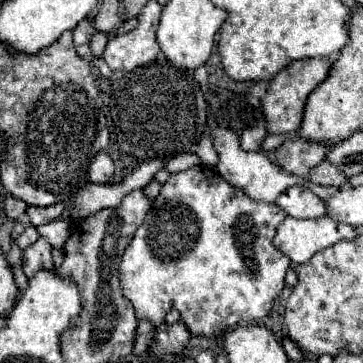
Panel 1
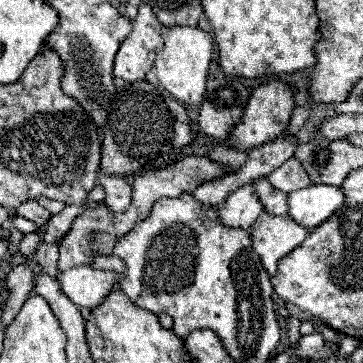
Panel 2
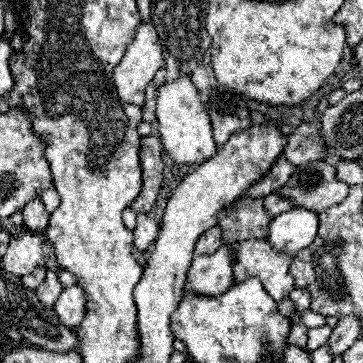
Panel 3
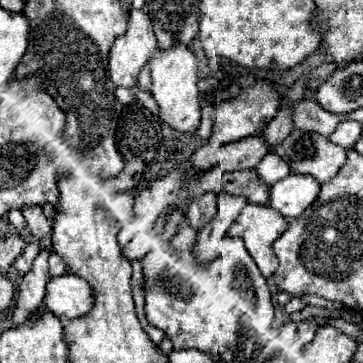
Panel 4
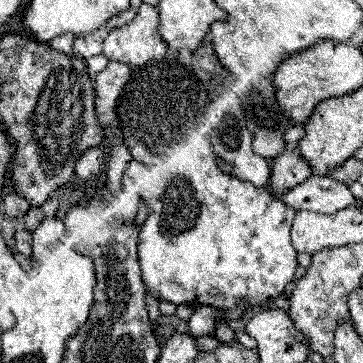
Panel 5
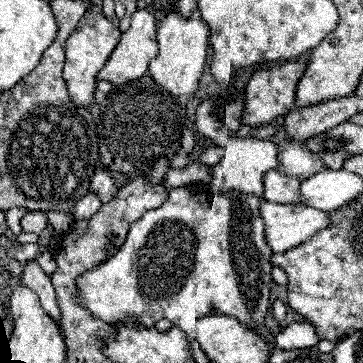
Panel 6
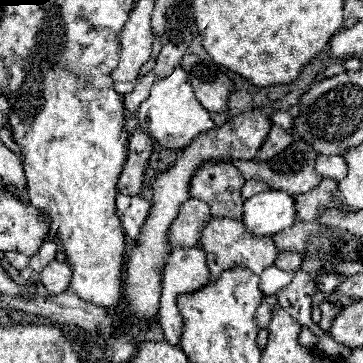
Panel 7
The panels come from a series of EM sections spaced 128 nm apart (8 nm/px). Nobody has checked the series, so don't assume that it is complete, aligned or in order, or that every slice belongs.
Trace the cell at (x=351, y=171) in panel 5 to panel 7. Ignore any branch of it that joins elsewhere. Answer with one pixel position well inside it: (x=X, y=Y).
(x=252, y=187)

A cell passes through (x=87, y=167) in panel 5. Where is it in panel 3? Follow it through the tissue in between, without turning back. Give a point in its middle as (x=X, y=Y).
(x=145, y=233)

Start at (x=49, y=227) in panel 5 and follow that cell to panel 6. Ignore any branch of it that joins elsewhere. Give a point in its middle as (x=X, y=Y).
(x=32, y=276)

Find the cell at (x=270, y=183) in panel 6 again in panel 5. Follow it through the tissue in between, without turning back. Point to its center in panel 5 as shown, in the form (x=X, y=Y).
(x=321, y=194)

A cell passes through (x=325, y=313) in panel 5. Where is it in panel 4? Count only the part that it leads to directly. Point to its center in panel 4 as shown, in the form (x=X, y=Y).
(x=362, y=206)

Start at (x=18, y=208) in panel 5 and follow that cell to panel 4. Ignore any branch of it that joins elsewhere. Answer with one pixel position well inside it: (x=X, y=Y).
(x=0, y=229)

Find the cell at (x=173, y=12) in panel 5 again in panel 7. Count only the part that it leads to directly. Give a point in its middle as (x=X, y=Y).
(x=175, y=116)

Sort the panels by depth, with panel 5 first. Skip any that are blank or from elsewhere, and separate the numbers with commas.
5, 1, 6, 2, 4, 3, 7

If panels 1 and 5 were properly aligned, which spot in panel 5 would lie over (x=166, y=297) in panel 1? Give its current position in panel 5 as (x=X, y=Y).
(x=170, y=294)

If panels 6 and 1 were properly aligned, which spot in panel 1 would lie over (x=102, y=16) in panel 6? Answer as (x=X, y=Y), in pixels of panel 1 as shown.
(x=111, y=7)

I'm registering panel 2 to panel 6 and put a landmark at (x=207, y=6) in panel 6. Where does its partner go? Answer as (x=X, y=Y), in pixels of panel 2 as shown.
(x=217, y=0)

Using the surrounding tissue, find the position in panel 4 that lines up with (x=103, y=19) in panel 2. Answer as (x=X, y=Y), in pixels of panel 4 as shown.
(x=99, y=24)

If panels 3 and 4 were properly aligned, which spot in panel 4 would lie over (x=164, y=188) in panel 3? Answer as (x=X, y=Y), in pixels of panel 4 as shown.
(x=149, y=172)

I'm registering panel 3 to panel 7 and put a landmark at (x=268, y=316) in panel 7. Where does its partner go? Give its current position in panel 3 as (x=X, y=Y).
(x=279, y=339)

